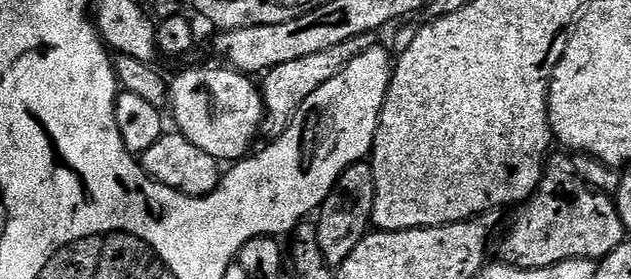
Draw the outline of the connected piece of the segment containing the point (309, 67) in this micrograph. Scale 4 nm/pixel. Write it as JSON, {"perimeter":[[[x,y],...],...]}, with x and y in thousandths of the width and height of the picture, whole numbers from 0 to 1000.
{"perimeter":[[[572,122],[558,143],[545,143],[545,158],[532,158],[528,172],[513,172],[513,186],[499,186],[494,201],[475,201],[475,215],[456,215],[456,229],[444,229],[422,254],[412,294],[415,366],[422,380],[422,405],[415,430],[414,477],[439,487],[456,459],[456,444],[475,401],[475,373],[507,315],[507,301],[520,301],[526,272],[539,272],[545,244],[564,201],[571,201],[588,165],[590,136],[585,122]]]}

